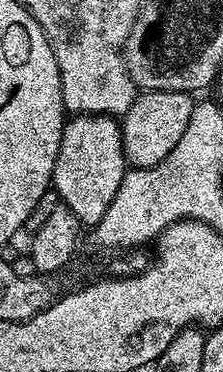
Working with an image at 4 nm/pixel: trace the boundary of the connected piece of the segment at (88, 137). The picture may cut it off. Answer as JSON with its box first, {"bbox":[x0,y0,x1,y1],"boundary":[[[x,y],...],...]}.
{"bbox":[51,114,126,228],"boundary":[[[74,114],[66,121],[51,186],[59,192],[64,206],[75,212],[82,225],[91,228],[100,222],[109,204],[113,202],[126,171],[121,127],[114,117]]]}

